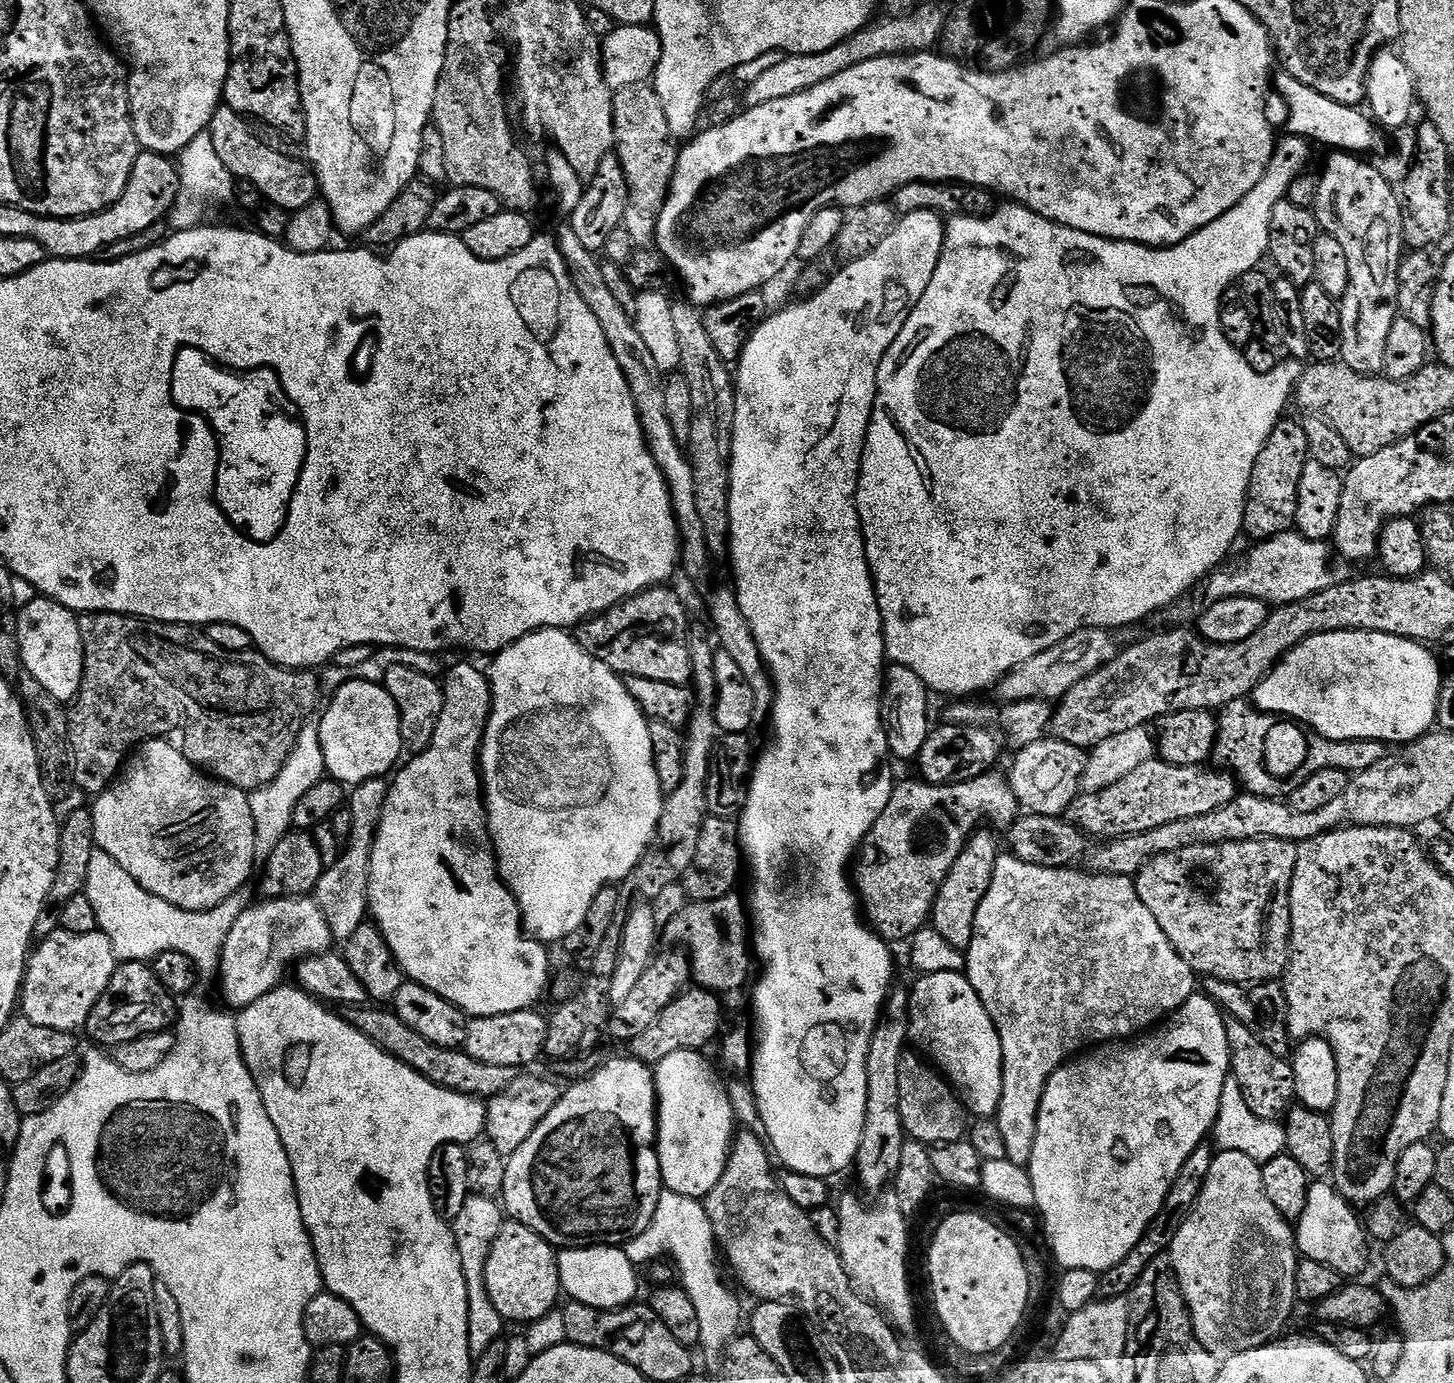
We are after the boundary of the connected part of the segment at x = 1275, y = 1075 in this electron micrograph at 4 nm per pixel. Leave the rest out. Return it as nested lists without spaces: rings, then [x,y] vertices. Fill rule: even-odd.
[[[1225,1015],[1226,1038],[1230,1046],[1231,1079],[1238,1082],[1242,1094],[1246,1098],[1246,1106],[1258,1114],[1258,1118],[1267,1120],[1280,1120],[1293,1107],[1296,1100],[1296,1087],[1294,1086],[1294,1070],[1287,1059],[1270,1054],[1266,1046],[1242,1022],[1238,1022],[1233,1016]]]

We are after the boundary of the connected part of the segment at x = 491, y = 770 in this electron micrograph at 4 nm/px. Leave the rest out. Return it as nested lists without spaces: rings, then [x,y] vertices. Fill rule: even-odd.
[[[542,628],[539,632],[532,632],[520,640],[515,640],[510,646],[495,653],[491,660],[492,669],[487,669],[486,675],[492,695],[492,709],[488,715],[484,742],[480,746],[478,757],[484,807],[488,814],[488,832],[492,835],[492,847],[496,853],[500,877],[504,879],[520,907],[520,922],[525,933],[545,946],[552,946],[555,940],[556,943],[562,942],[567,936],[574,934],[578,926],[582,926],[582,918],[586,918],[586,910],[590,910],[590,902],[594,902],[598,890],[627,881],[634,866],[638,866],[642,854],[656,836],[665,793],[660,787],[660,779],[654,766],[648,729],[650,721],[638,706],[638,702],[630,698],[624,680],[598,657],[591,656],[577,642],[571,631],[563,628]]]

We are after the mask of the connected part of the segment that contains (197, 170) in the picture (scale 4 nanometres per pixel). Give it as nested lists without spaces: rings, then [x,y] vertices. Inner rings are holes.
[[[208,131],[198,134],[194,142],[190,142],[178,153],[178,171],[180,188],[176,192],[176,204],[170,213],[170,224],[176,232],[185,232],[191,228],[201,227],[205,223],[204,216],[211,214],[215,208],[236,200],[237,177],[218,158],[214,151],[214,138]]]

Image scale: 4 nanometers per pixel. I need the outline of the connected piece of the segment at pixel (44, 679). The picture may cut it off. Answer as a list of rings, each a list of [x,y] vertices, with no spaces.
[[[37,595],[18,612],[16,629],[20,639],[20,663],[50,695],[61,700],[61,705],[71,705],[80,692],[84,677],[84,647],[77,613],[71,612],[57,600]]]

